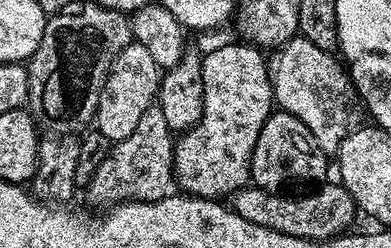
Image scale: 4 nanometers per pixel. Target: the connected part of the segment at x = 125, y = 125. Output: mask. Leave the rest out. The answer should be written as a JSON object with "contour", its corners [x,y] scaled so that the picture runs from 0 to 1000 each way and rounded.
{"contour":[[[345,173],[325,181],[302,222],[302,238],[292,238],[261,351],[240,476],[243,532],[271,544],[279,577],[322,560],[322,544],[332,544],[332,528],[343,528],[343,508],[363,484],[363,460],[399,407],[412,306],[412,278],[399,266],[373,190]]]}

